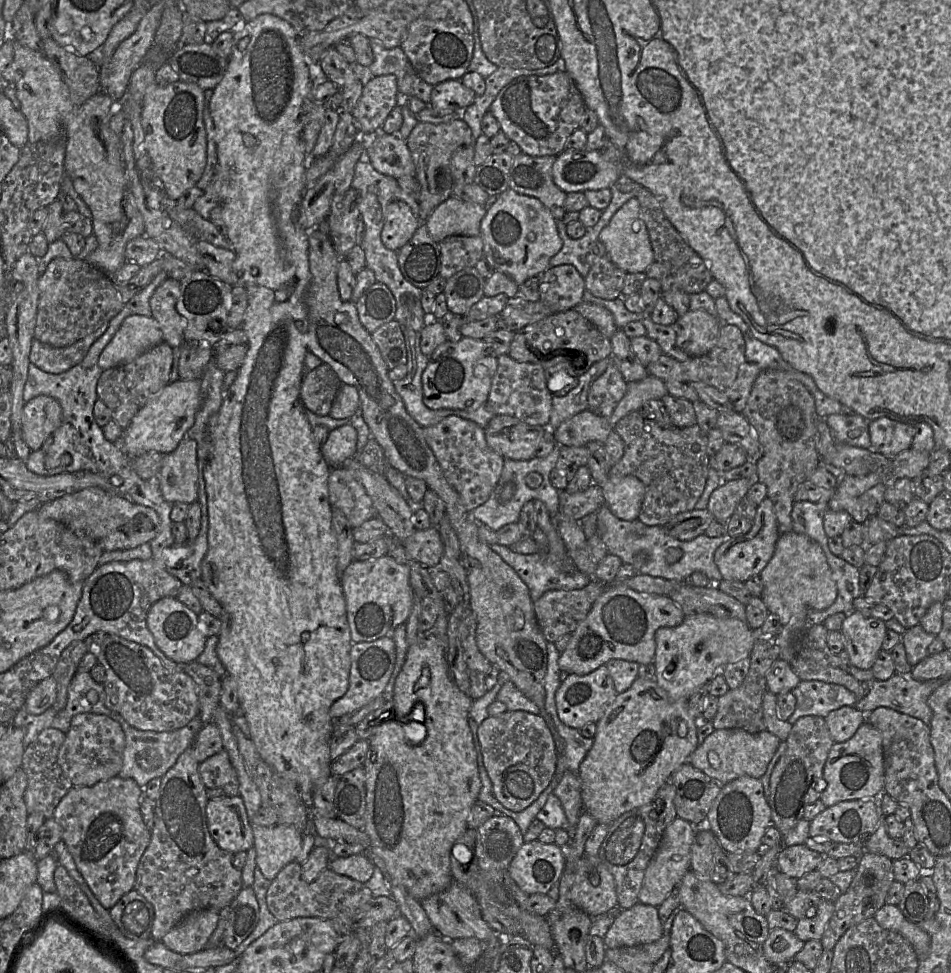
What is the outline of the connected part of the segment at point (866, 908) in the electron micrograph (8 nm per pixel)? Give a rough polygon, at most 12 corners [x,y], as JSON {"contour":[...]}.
{"contour":[[864,851],[820,940],[833,950],[873,917],[895,880],[893,860]]}

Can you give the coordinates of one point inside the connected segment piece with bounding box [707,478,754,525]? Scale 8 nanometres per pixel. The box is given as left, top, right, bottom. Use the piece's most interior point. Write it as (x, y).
(722, 503)

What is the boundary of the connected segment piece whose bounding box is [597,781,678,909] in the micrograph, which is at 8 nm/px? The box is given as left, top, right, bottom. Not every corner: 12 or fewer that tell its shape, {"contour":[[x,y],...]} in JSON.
{"contour":[[674,785],[608,826],[597,856],[620,909],[638,903],[645,870],[678,817]]}

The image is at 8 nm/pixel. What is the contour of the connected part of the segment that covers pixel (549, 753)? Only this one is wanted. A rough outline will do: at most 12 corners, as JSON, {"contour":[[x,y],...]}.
{"contour":[[524,710],[477,737],[496,800],[527,808],[557,764],[554,734]]}

